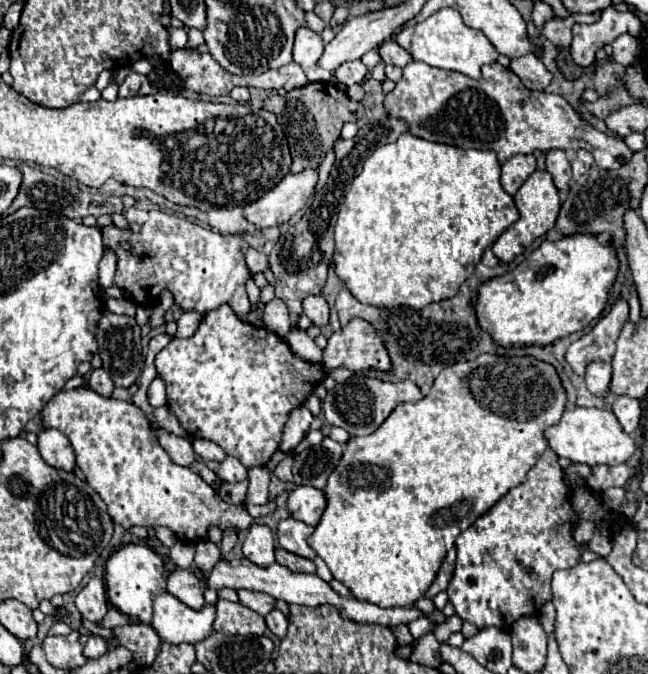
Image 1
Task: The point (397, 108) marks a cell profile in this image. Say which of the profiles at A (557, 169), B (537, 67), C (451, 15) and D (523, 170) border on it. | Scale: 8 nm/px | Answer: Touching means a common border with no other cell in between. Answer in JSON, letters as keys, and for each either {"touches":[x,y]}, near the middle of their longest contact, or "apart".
{"A":{"touches":[558,148]},"B":{"touches":[523,83]},"C":{"touches":[455,71]},"D":{"touches":[515,154]}}

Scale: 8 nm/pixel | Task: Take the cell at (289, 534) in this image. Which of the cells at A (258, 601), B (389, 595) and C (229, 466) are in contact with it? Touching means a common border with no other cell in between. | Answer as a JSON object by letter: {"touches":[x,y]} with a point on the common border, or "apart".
{"A":"apart","B":{"touches":[309,544]},"C":"apart"}

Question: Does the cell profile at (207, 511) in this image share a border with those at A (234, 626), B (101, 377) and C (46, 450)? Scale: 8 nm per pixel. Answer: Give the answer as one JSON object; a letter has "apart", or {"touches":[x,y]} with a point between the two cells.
{"A":"apart","B":{"touches":[99,393]},"C":{"touches":[67,439]}}

